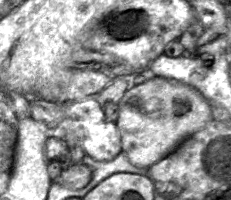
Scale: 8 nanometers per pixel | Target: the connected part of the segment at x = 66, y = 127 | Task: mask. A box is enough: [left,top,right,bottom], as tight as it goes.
[56,98,122,161]

